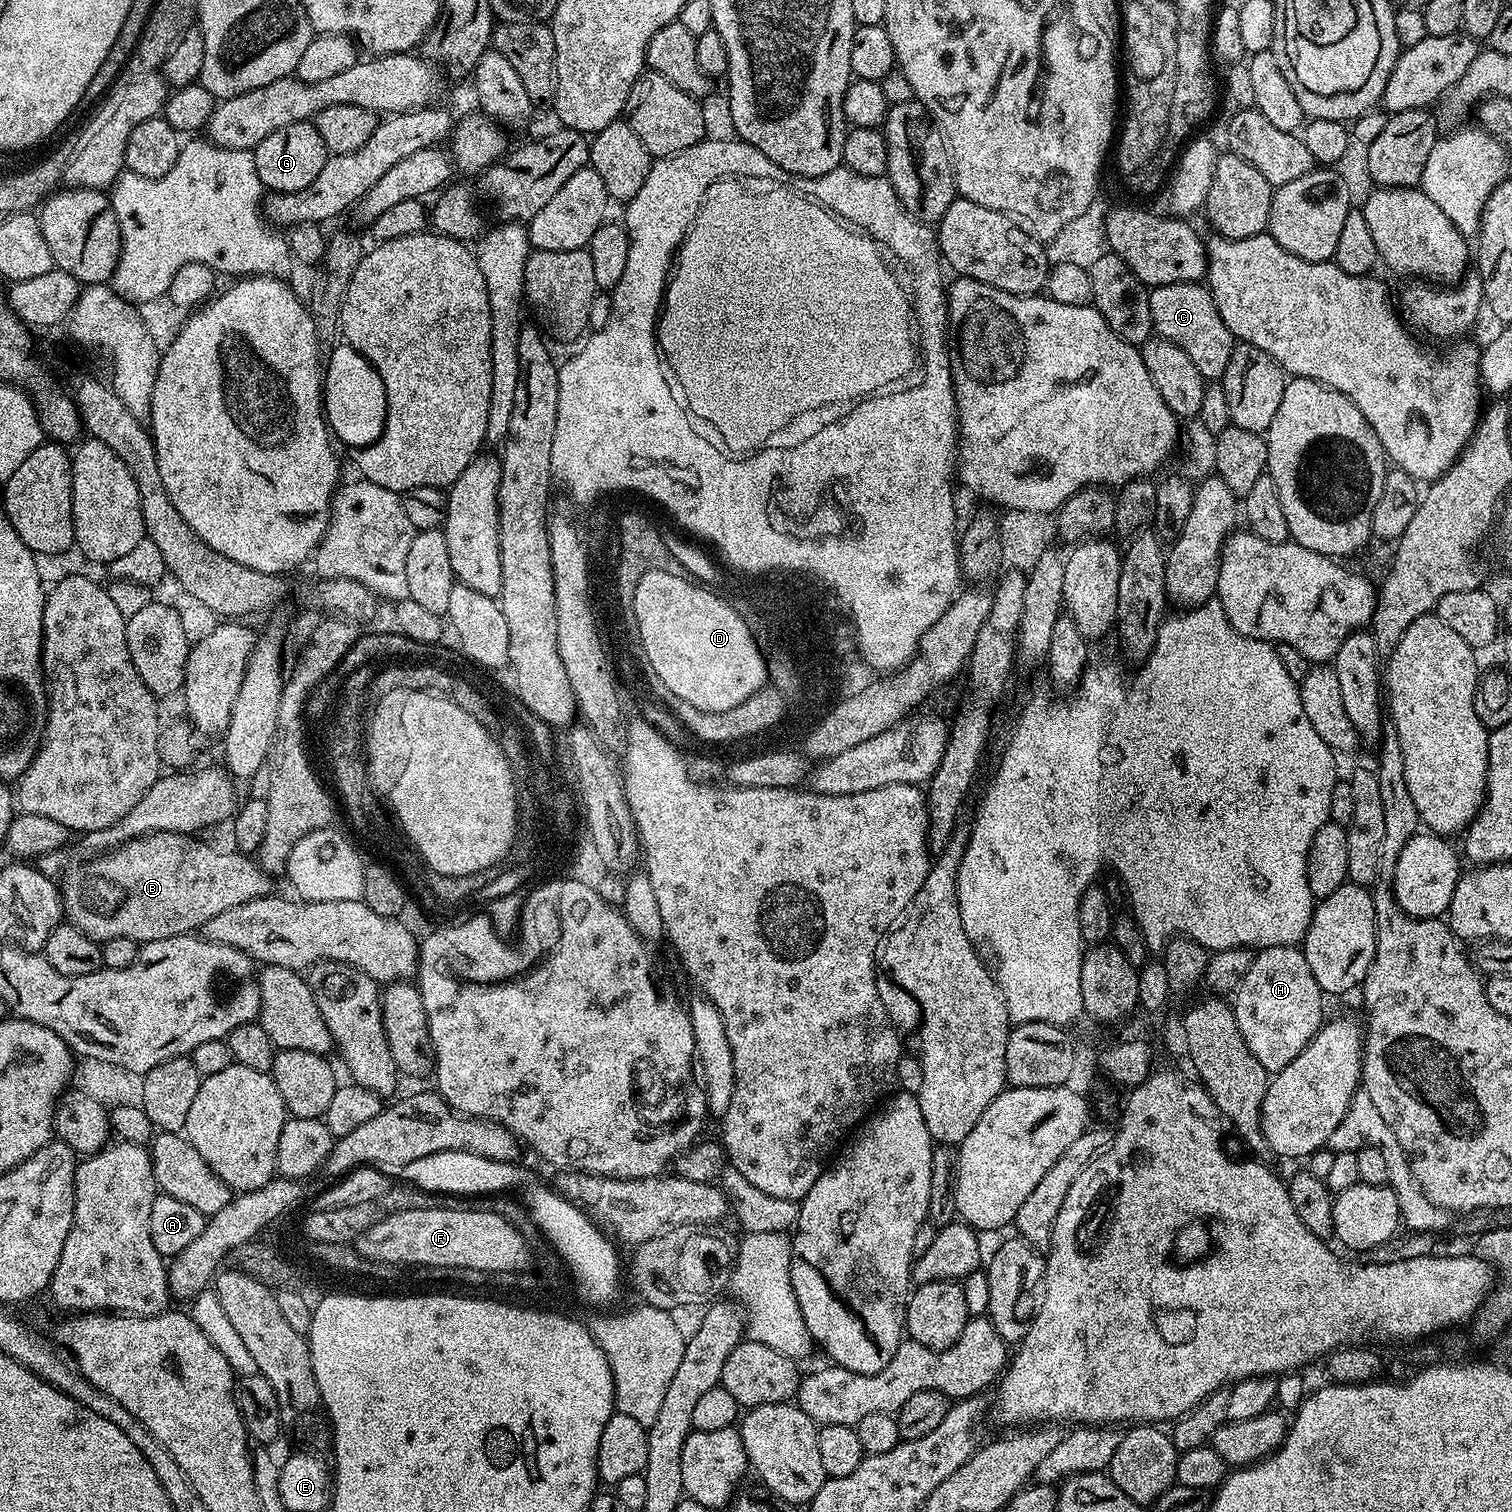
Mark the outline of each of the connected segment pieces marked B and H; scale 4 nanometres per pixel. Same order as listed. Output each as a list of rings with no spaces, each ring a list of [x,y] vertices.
[[[149,832],[146,836],[137,836],[113,847],[113,852],[104,852],[93,860],[85,859],[65,872],[59,881],[58,891],[67,923],[97,942],[110,938],[134,938],[143,946],[151,940],[195,933],[203,929],[205,922],[214,918],[214,914],[222,914],[222,910],[230,910],[230,906],[256,900],[273,891],[273,881],[255,859],[236,850],[219,852],[196,839],[200,838],[182,832]]]
[[[1283,944],[1259,949],[1253,955],[1250,970],[1246,970],[1246,978],[1242,978],[1234,993],[1234,1011],[1238,1030],[1246,1046],[1250,1046],[1250,1054],[1262,1062],[1269,1074],[1281,1072],[1290,1066],[1290,1062],[1294,1062],[1294,1058],[1298,1058],[1298,1054],[1302,1054],[1302,1050],[1316,1037],[1326,1020],[1324,1000],[1325,993],[1321,992],[1310,966],[1306,966],[1306,958],[1299,947]]]

